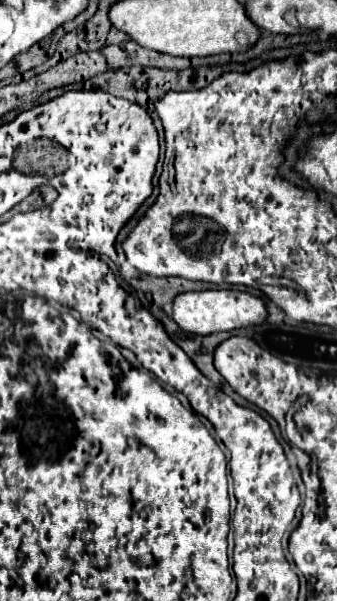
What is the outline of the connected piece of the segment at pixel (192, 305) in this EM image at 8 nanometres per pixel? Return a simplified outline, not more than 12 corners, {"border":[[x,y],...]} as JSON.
{"border":[[209,289],[181,293],[173,319],[183,331],[211,335],[259,325],[261,297]]}

